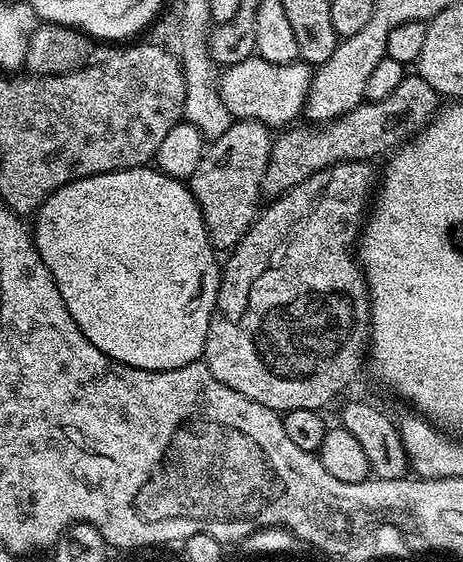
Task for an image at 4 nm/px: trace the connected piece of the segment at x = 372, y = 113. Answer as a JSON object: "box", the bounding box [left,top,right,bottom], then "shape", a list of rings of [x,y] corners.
{"box":[263,74,441,197],"shape":[[[417,74],[404,75],[401,86],[389,98],[367,100],[335,120],[316,123],[311,128],[288,127],[274,137],[269,162],[263,179],[263,192],[268,197],[282,196],[322,168],[341,160],[364,160],[390,153],[426,128],[441,107],[441,97],[425,78]]]}

